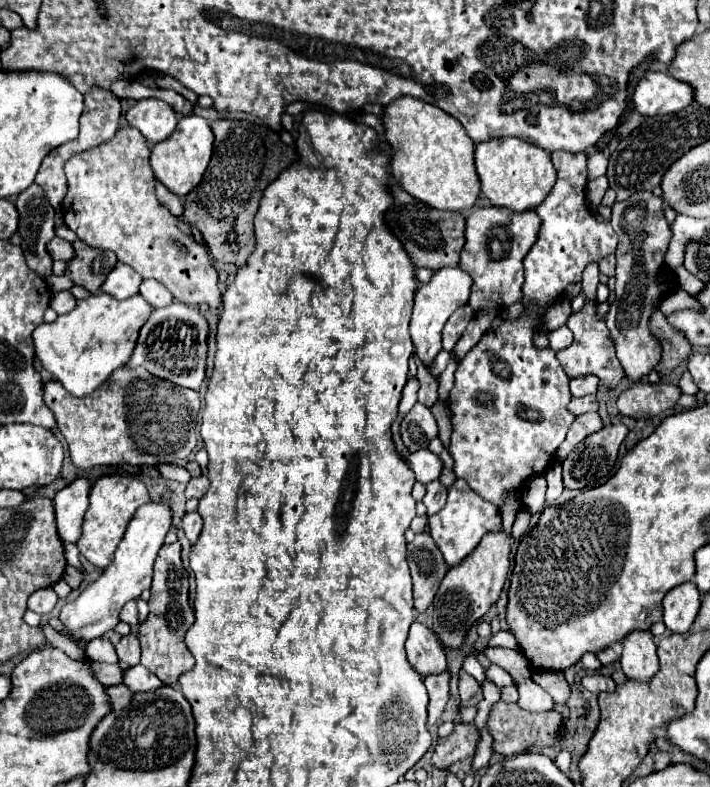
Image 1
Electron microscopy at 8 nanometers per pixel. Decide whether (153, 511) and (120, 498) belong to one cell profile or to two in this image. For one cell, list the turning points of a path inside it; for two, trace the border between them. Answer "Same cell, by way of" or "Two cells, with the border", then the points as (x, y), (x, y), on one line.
Two cells, with the border (102, 570), (107, 569), (113, 563), (115, 551), (123, 540), (135, 511), (152, 500)

